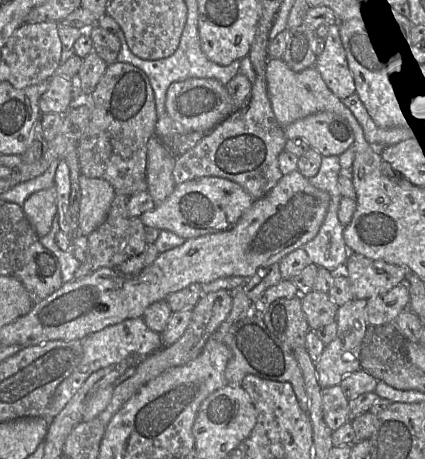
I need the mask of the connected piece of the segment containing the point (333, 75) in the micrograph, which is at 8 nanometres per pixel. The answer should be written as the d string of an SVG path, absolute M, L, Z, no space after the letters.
M339 21L330 25L324 49L317 56L314 66L332 93L344 100L356 93L356 86L340 38L339 25Z

